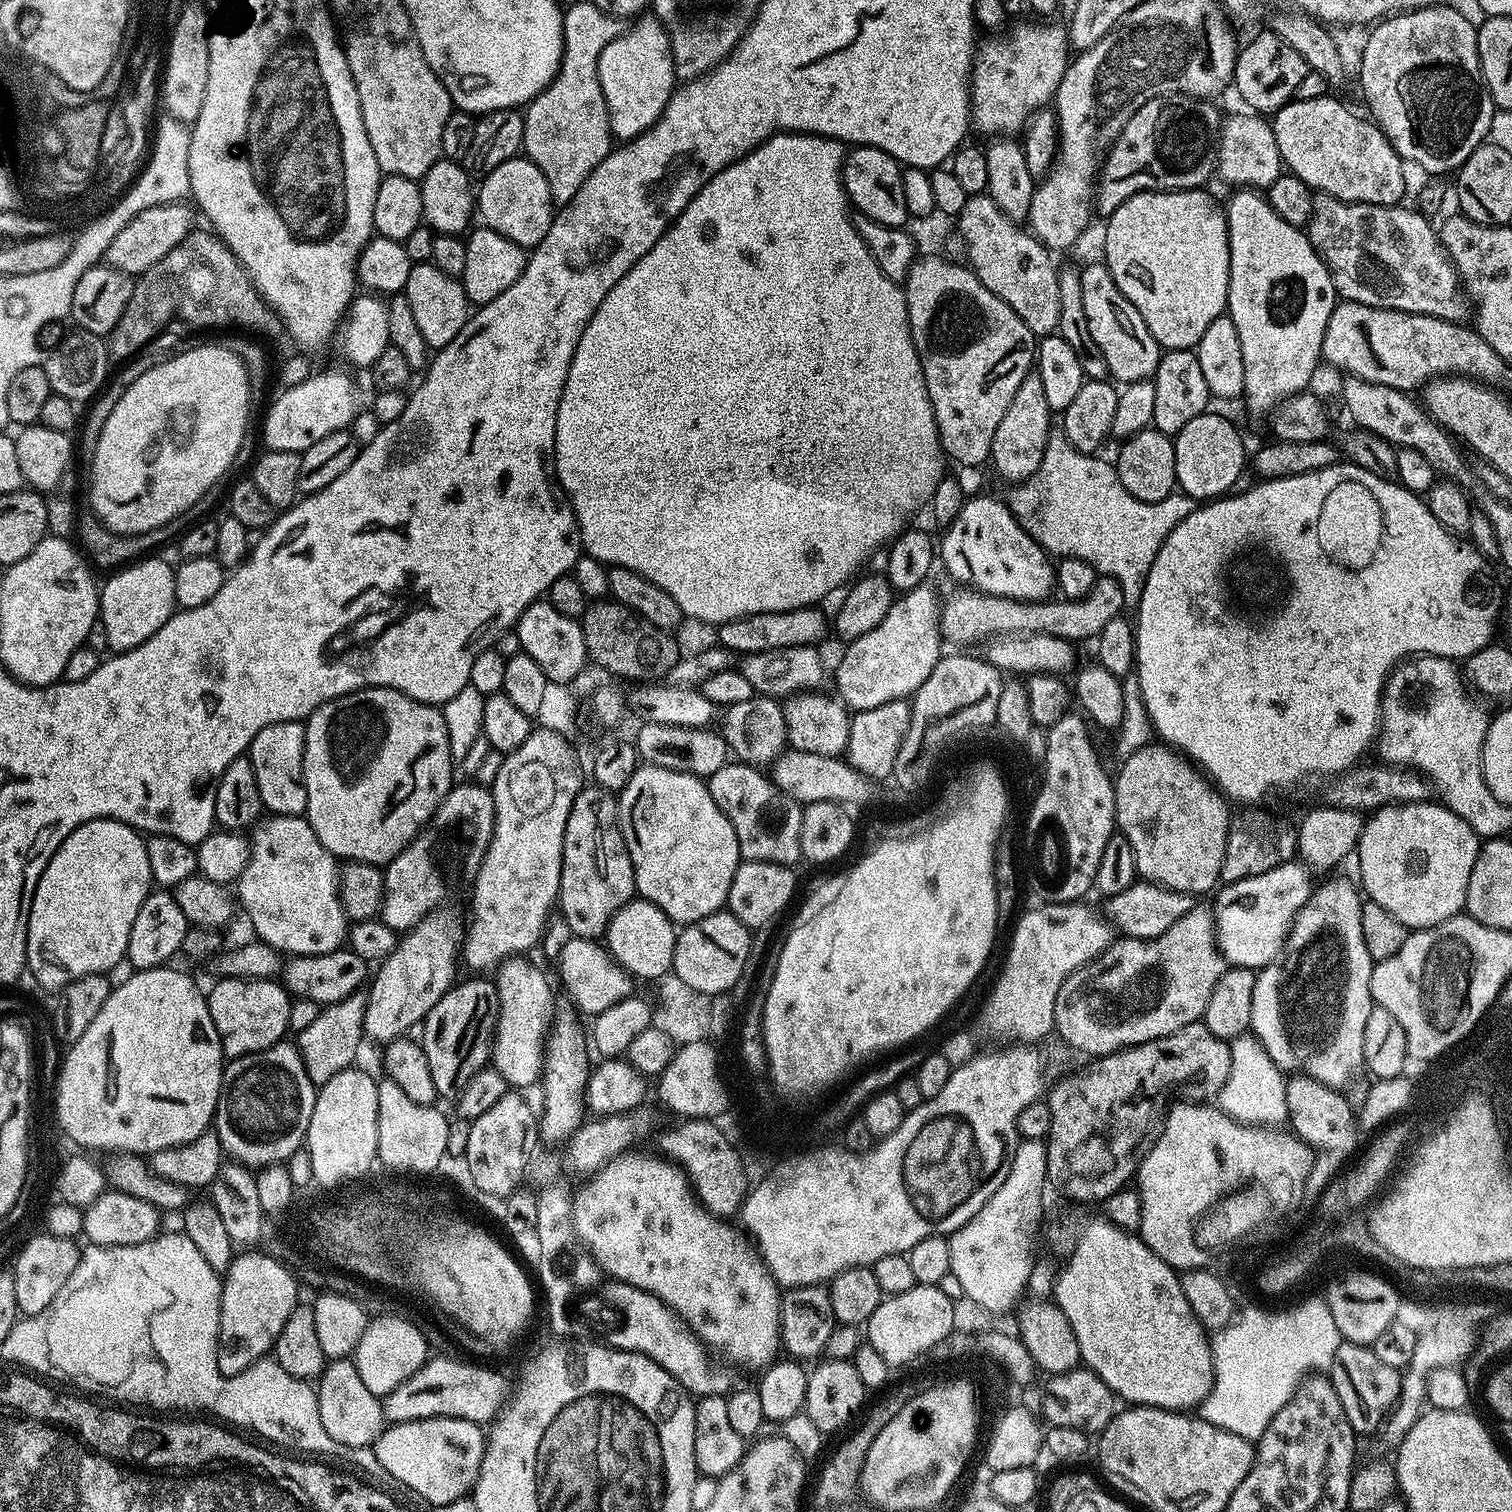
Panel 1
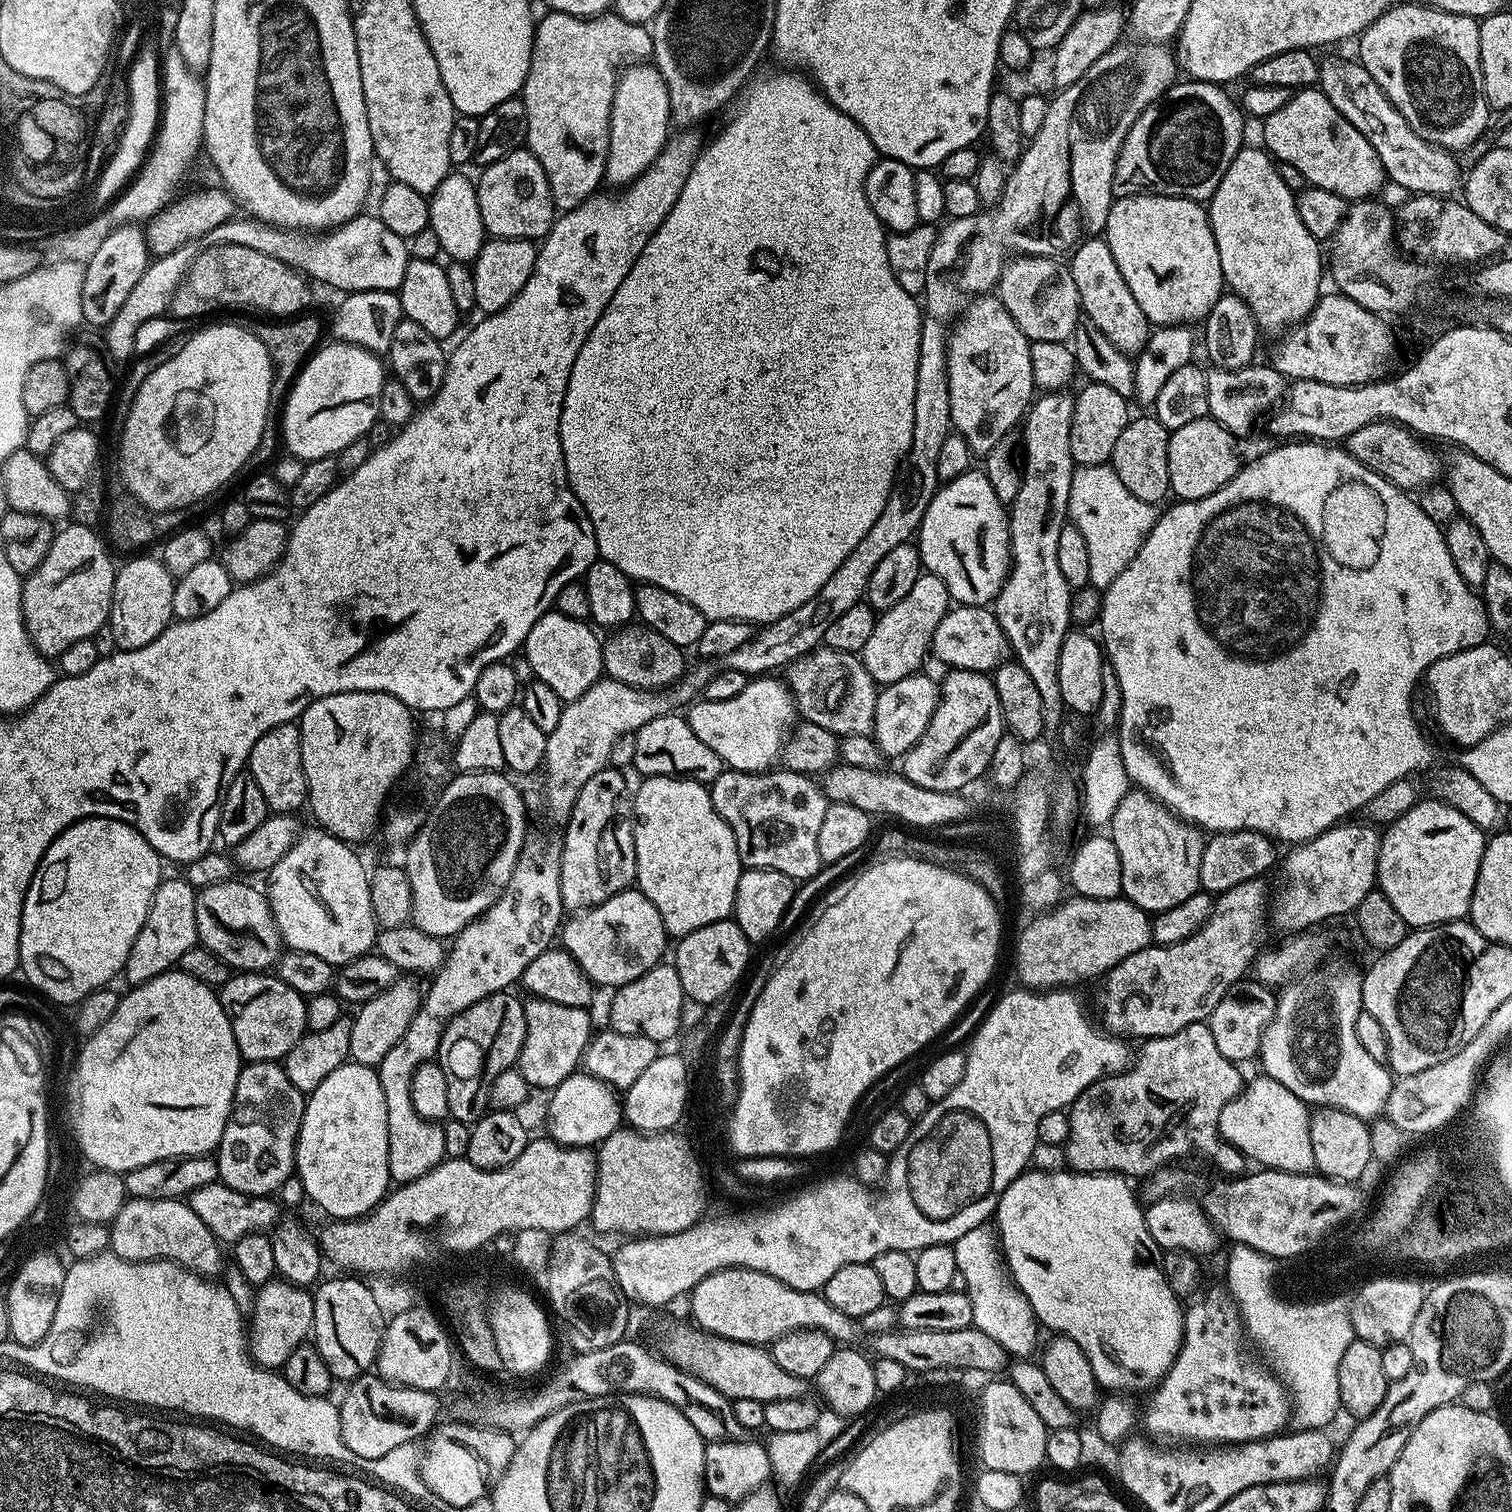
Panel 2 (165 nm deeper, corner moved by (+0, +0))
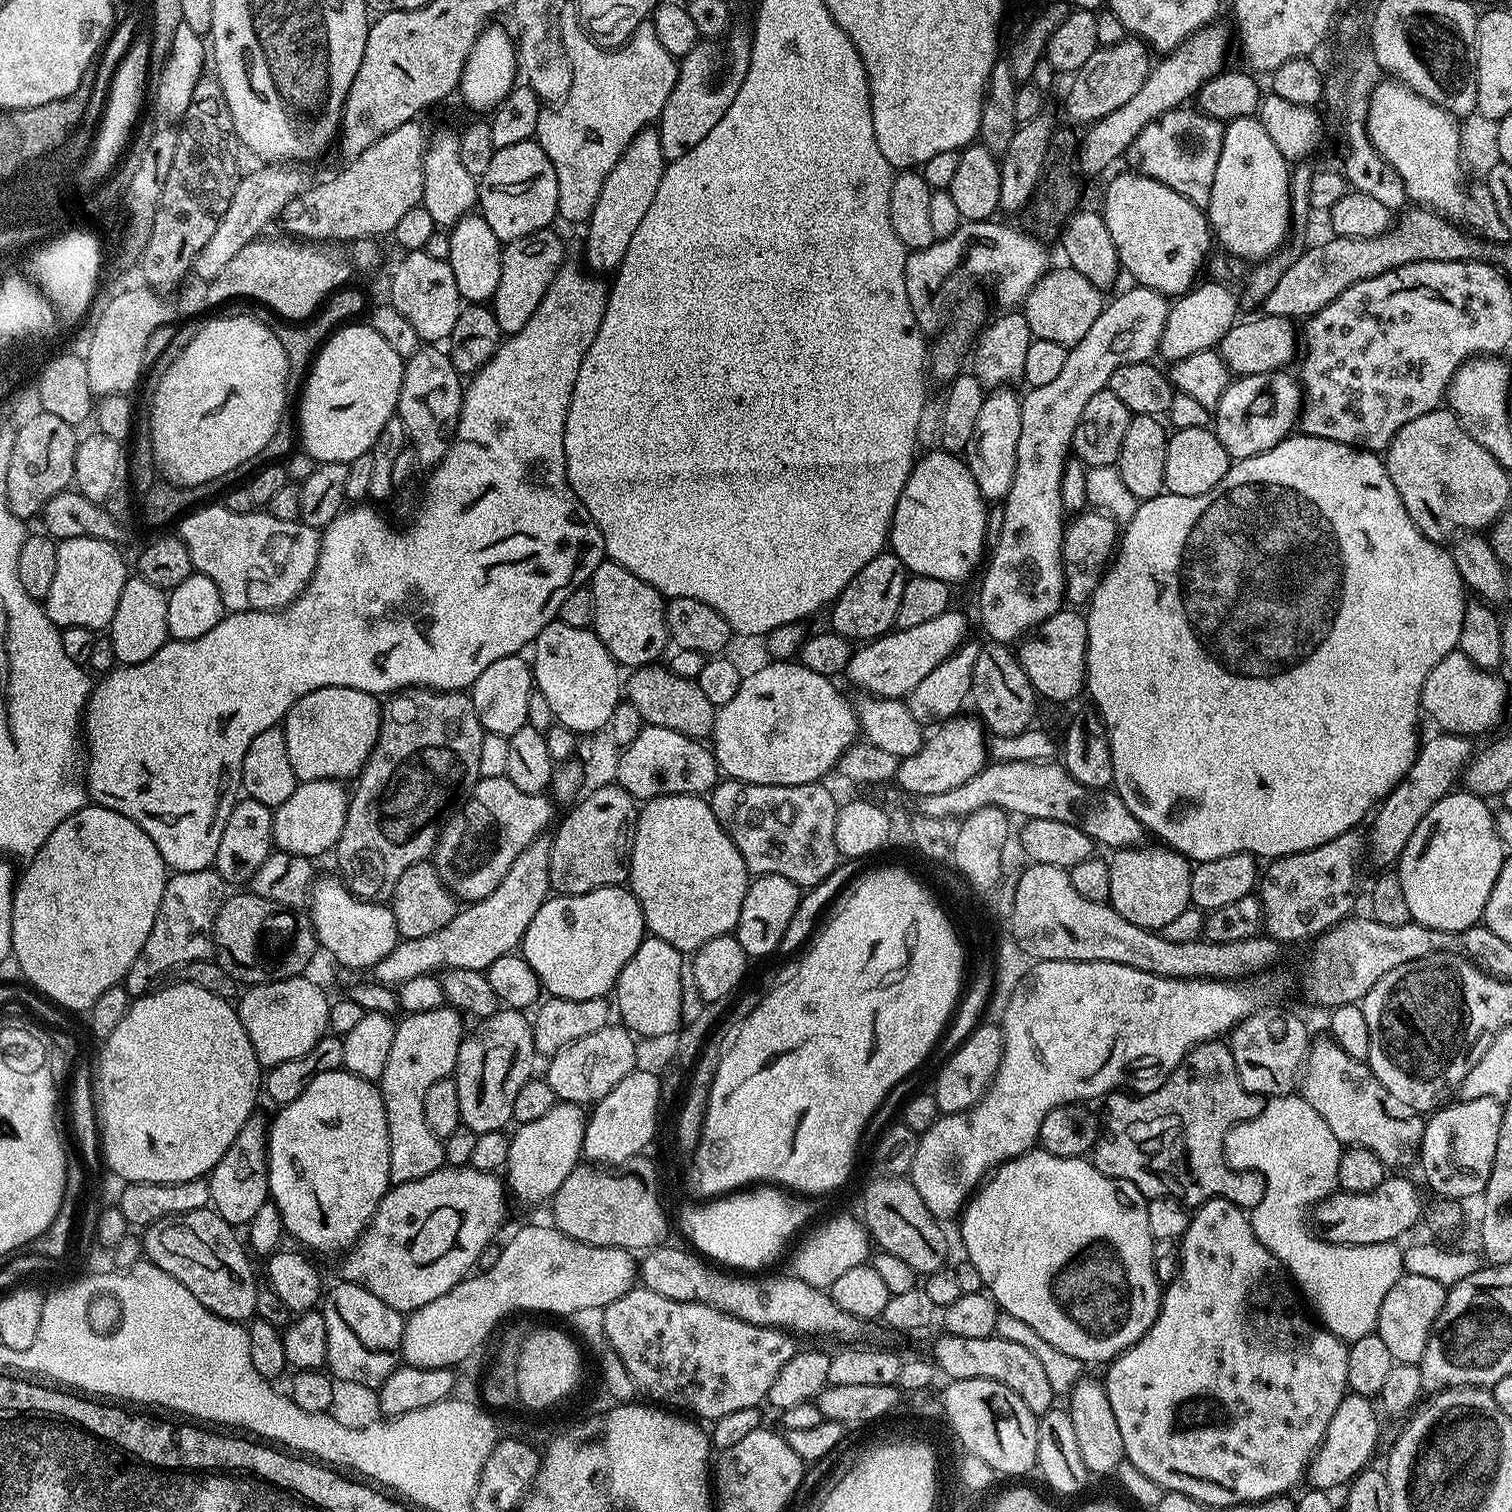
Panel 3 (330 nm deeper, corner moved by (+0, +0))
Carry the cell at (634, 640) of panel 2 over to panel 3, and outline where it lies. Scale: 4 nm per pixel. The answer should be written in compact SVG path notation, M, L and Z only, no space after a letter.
M649 666L635 669L626 680L626 700L632 704L638 714L642 714L645 725L666 730L678 730L693 738L704 738L709 735L716 721L716 708L702 694L695 680L687 680L674 674L666 666Z

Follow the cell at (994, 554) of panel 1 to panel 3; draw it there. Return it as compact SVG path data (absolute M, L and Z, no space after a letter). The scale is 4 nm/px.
M943 450L925 456L923 453L912 465L910 478L894 510L891 551L911 575L938 578L956 586L976 567L979 569L985 559L987 516L986 501L974 482L974 474L970 474L967 463L957 453Z

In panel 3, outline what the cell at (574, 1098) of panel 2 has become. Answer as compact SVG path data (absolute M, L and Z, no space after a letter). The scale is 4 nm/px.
M558 1102L542 1118L519 1125L510 1136L510 1154L506 1165L506 1188L524 1204L551 1201L552 1195L581 1163L584 1150L586 1112L579 1104Z

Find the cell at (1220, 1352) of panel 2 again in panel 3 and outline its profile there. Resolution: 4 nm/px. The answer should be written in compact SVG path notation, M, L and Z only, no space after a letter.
M1217 1198L1207 1200L1191 1213L1188 1229L1184 1231L1180 1244L1180 1272L1163 1289L1158 1318L1138 1343L1127 1348L1107 1365L1108 1373L1102 1376L1106 1398L1110 1398L1118 1431L1122 1434L1126 1460L1142 1474L1146 1474L1148 1479L1156 1482L1165 1493L1188 1495L1209 1509L1226 1510L1235 1504L1253 1504L1291 1493L1291 1488L1299 1480L1305 1479L1308 1464L1324 1441L1326 1426L1330 1426L1330 1418L1334 1418L1334 1410L1338 1410L1338 1406L1350 1392L1346 1378L1348 1344L1315 1319L1307 1320L1302 1313L1296 1312L1295 1295L1297 1293L1294 1291L1293 1281L1284 1265L1274 1254L1270 1254L1270 1250L1266 1250L1266 1246L1262 1246L1262 1242L1258 1242L1245 1209L1223 1198Z

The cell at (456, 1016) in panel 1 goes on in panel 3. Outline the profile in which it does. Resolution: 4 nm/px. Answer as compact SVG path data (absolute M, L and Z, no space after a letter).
M514 1008L485 1016L458 1046L454 1079L458 1086L460 1122L477 1134L505 1131L507 1124L513 1123L514 1098L518 1098L518 1090L533 1079L538 1053L532 1037L532 1020L524 1016L527 1015L523 1011Z

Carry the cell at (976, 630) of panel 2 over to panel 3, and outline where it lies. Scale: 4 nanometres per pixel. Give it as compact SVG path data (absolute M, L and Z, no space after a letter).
M955 610L938 614L938 618L930 618L930 622L921 622L919 626L896 628L857 647L848 663L846 676L854 683L861 684L869 696L881 696L883 700L907 697L914 686L918 686L918 682L922 682L922 678L934 670L934 666L942 666L946 658L959 650L961 644L965 643L967 636L964 635L967 632L967 618Z

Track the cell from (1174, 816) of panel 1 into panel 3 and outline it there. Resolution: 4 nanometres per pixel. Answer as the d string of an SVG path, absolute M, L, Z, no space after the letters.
M1156 846L1160 848L1144 847L1118 848L1111 853L1108 860L1108 869L1110 870L1108 903L1114 910L1118 910L1118 914L1122 914L1122 918L1126 918L1126 922L1134 922L1134 926L1163 930L1166 922L1174 922L1174 918L1178 918L1178 914L1185 912L1192 904L1190 882L1192 881L1193 865L1188 857L1173 852L1167 846Z

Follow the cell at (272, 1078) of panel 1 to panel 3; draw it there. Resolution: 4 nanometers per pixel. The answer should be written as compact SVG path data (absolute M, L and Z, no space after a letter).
M254 1114L238 1130L238 1138L230 1142L230 1150L222 1154L218 1166L207 1177L210 1186L211 1207L233 1226L247 1226L250 1218L262 1206L262 1202L269 1200L268 1194L268 1125L260 1114Z

